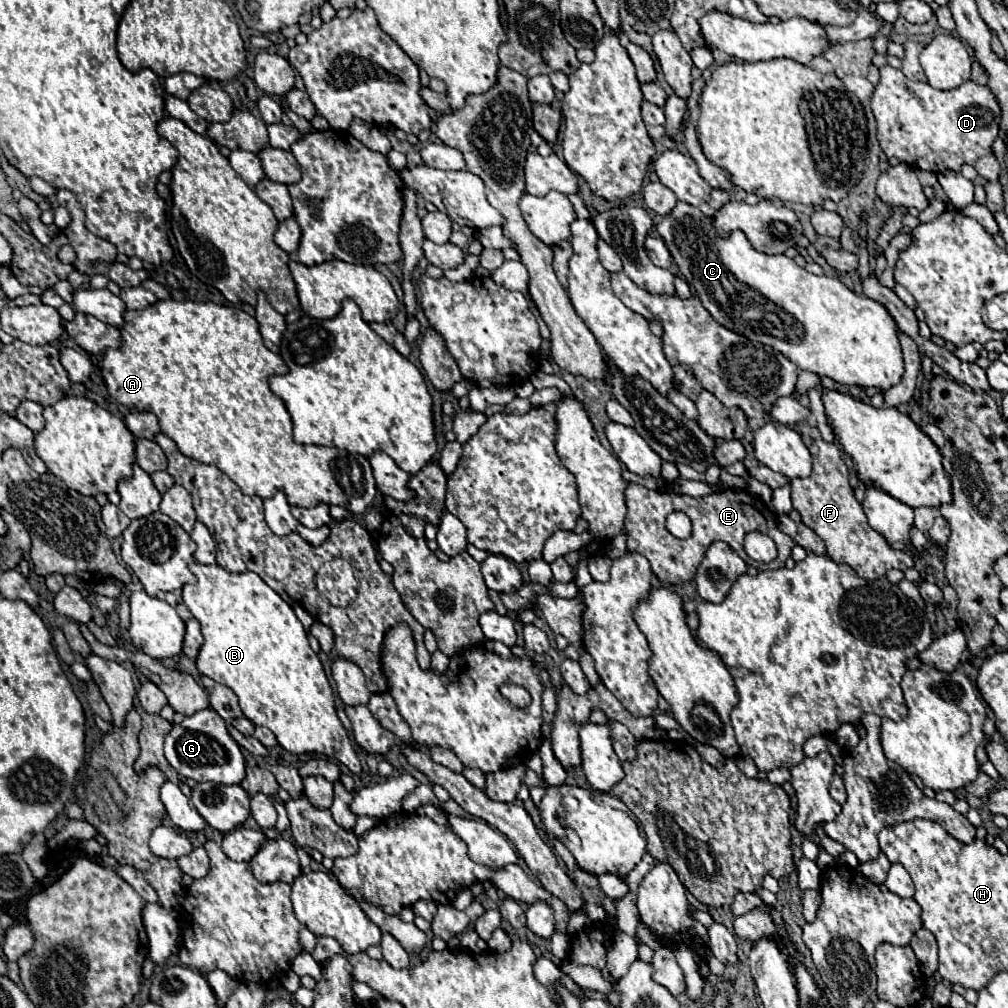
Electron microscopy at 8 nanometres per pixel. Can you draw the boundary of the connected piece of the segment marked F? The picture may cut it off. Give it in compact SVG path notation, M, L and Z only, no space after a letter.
M817 439L809 451L813 457L811 475L807 479L791 481L793 509L797 509L803 523L823 539L827 555L835 563L849 565L863 579L877 579L877 531L867 525L863 507L853 495L853 489L847 481L849 469L843 461L841 449L835 443Z

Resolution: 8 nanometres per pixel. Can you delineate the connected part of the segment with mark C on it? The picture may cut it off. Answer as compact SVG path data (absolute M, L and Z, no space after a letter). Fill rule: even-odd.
M679 201L673 211L655 225L655 229L665 241L677 273L689 283L691 289L697 291L705 309L725 329L745 335L755 343L769 345L789 357L799 369L817 373L819 377L831 377L837 383L889 389L901 381L903 357L897 339L897 325L881 303L853 293L837 277L817 277L781 253L767 255L753 249L741 231L721 237L713 229L713 219L689 203Z

